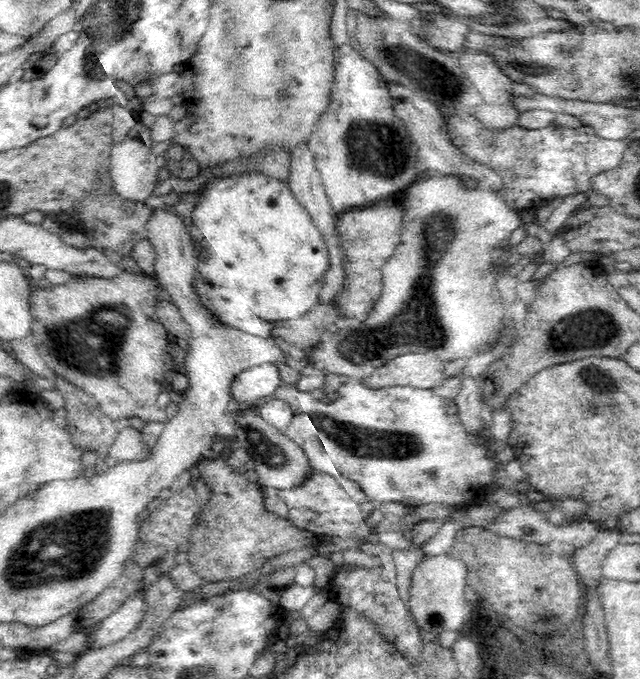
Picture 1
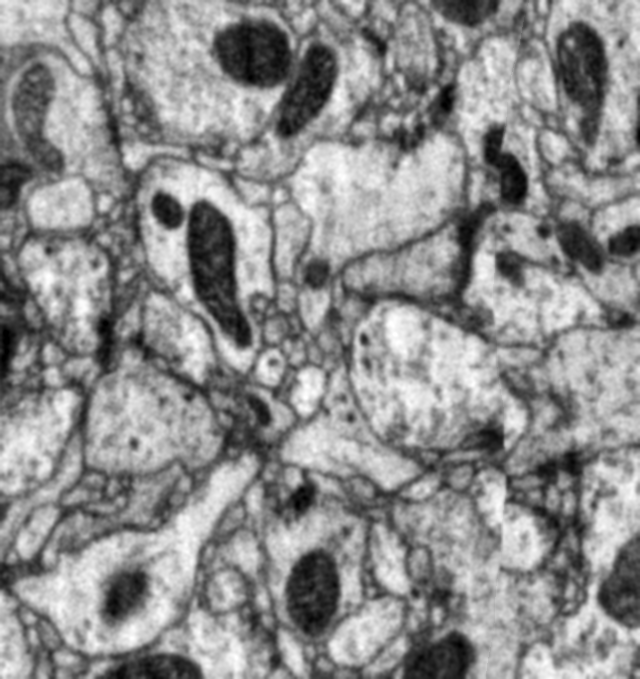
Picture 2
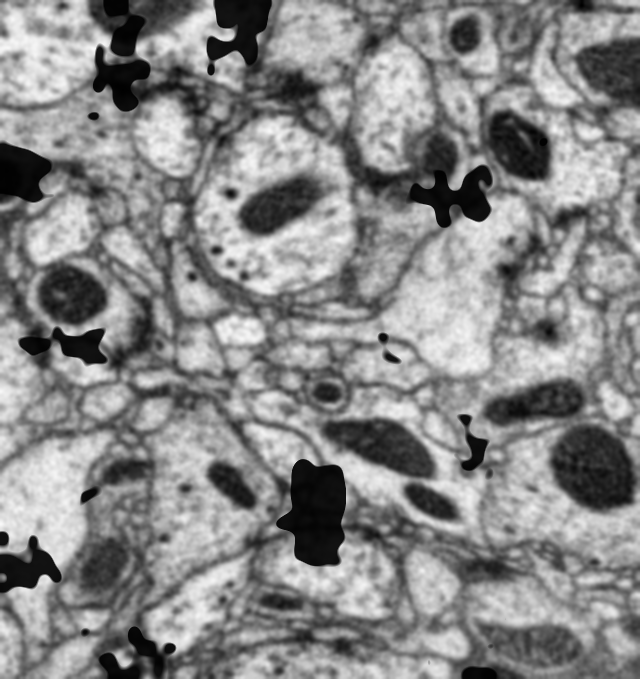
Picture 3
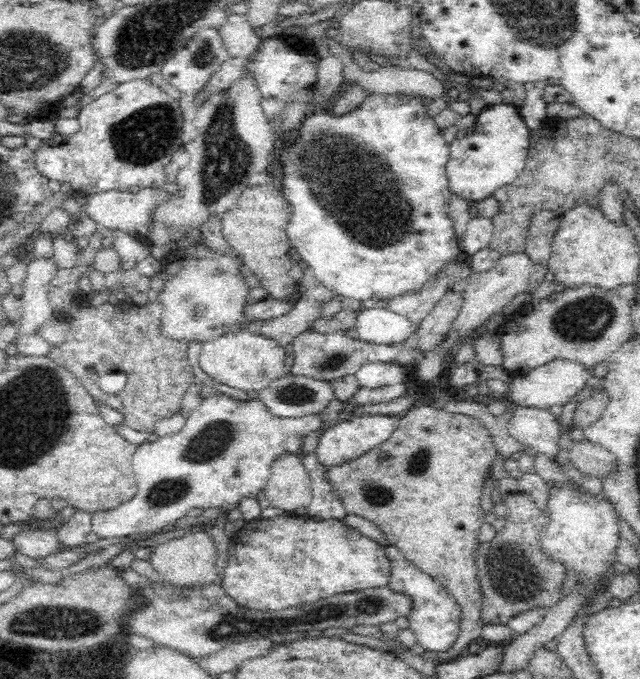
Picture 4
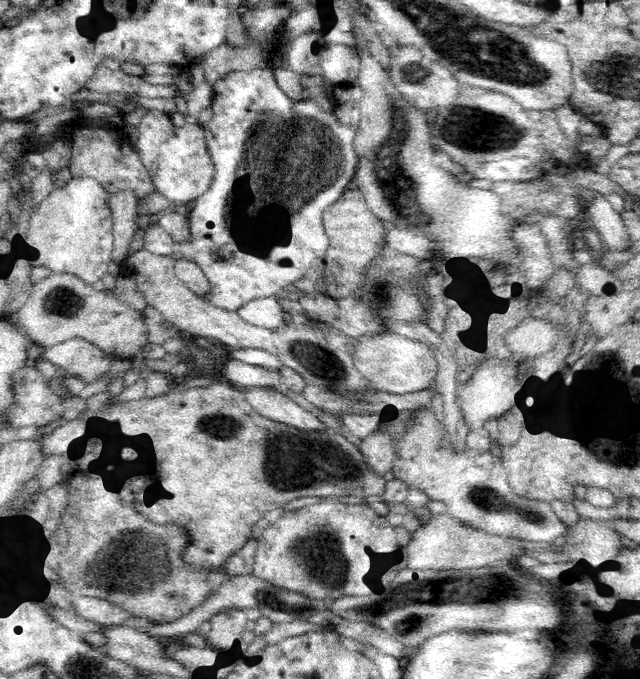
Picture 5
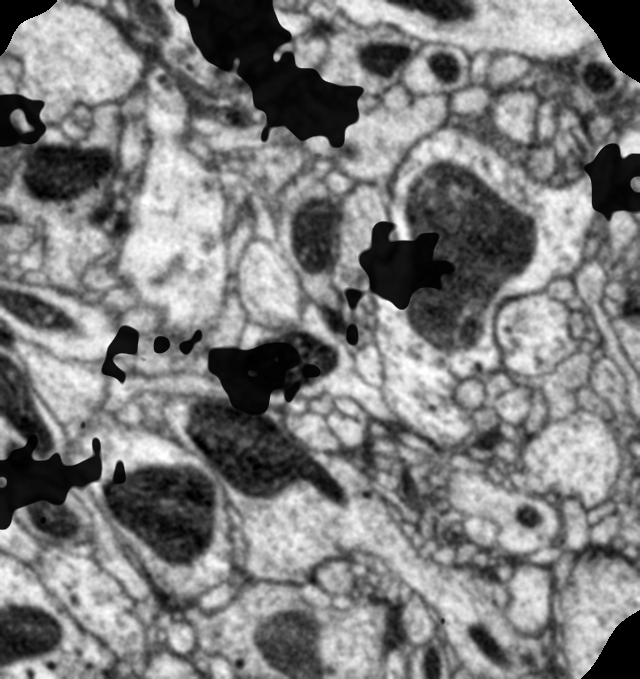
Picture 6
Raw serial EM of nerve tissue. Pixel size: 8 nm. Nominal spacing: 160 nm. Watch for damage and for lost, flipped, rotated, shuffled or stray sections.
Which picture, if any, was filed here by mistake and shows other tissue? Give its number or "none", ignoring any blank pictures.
none

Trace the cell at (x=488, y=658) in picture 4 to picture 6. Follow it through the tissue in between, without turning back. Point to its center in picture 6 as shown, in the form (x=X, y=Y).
(x=163, y=665)

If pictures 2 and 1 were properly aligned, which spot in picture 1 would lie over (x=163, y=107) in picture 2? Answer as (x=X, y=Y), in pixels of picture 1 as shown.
(x=556, y=485)

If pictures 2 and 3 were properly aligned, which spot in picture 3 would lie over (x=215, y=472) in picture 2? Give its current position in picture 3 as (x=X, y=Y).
(x=159, y=424)

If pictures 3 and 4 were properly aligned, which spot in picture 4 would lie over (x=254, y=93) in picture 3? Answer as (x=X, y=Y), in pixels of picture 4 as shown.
(x=423, y=98)

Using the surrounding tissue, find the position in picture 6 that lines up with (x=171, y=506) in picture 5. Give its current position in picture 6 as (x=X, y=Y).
(x=303, y=585)

